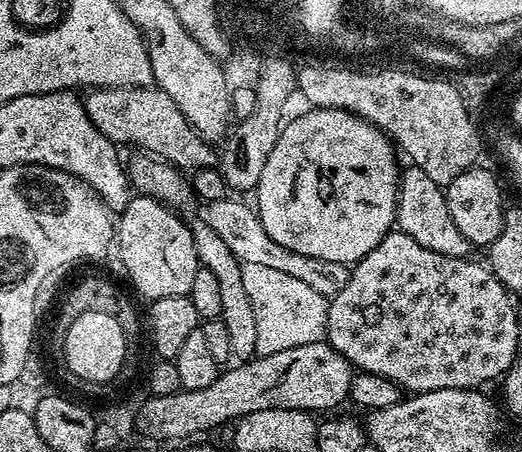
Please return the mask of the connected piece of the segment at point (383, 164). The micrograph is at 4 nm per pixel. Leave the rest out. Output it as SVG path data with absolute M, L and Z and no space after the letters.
M341 107L305 109L298 119L293 119L288 123L289 120L282 126L281 136L275 141L275 149L271 149L271 157L267 157L267 165L263 165L263 177L259 177L255 188L255 196L257 195L255 210L261 219L263 229L267 229L267 237L271 237L271 241L279 241L279 245L295 253L303 253L307 257L319 257L323 261L339 261L346 265L355 265L364 255L371 253L371 249L375 249L379 241L383 241L383 237L389 234L397 217L399 166L397 167L398 152L395 150L395 144L374 123L360 119L352 111L344 111Z

